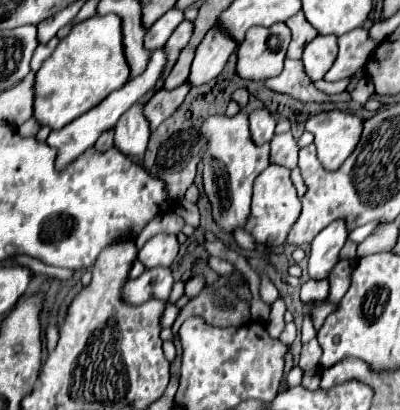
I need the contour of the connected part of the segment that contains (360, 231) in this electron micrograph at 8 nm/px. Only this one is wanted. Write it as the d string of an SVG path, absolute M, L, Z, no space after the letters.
M371 221L371 223L367 223L367 225L363 225L363 227L357 227L351 235L349 235L349 239L353 239L355 243L361 243L363 239L367 239L375 229L377 229L377 225L381 225L383 221Z

